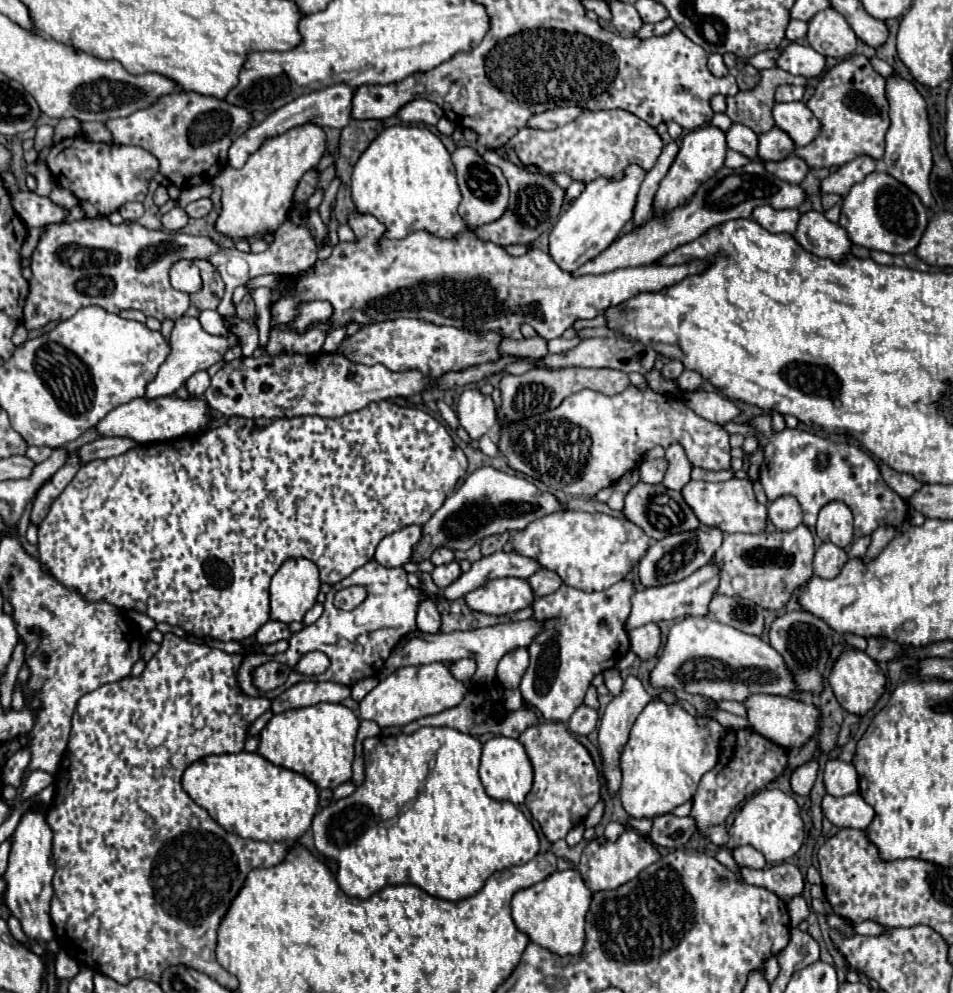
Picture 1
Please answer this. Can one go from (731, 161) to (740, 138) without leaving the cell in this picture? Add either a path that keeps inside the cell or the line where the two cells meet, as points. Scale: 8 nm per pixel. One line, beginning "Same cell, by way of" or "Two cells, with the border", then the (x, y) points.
Two cells, with the border (729, 148), (732, 149), (732, 151), (737, 151), (738, 153), (741, 153), (742, 155), (744, 155), (744, 157), (748, 157), (748, 159), (751, 160)

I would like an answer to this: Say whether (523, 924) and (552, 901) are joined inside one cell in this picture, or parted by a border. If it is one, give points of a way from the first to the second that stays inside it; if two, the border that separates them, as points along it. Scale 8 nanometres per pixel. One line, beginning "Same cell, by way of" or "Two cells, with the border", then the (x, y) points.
Same cell, by way of (537, 910)

